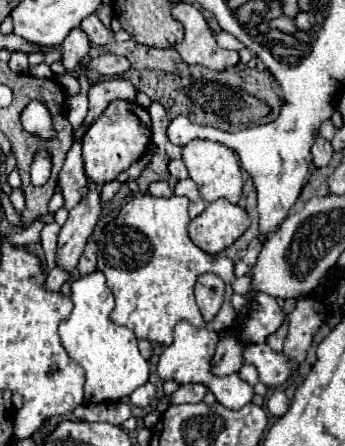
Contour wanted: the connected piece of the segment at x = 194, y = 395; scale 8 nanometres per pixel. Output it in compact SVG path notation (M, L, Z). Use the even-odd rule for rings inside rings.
M184 384L180 386L168 400L170 406L178 406L178 404L198 404L202 402L206 394L206 388L202 384Z

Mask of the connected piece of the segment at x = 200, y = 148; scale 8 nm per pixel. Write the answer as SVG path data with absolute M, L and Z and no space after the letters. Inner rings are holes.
M192 140L186 146L182 146L182 160L188 168L190 178L200 186L200 196L206 202L216 202L218 198L226 198L232 204L238 204L244 182L242 182L242 170L240 170L234 150L218 142Z

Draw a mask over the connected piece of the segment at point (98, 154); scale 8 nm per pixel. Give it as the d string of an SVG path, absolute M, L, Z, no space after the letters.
M112 100L104 114L88 126L82 138L82 158L86 176L96 184L106 184L114 180L120 172L130 168L134 162L142 158L146 148L150 146L150 114L136 102L128 100Z

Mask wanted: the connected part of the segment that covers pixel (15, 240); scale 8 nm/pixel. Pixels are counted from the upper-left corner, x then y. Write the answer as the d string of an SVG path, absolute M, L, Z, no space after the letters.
M32 222L28 228L24 228L22 232L8 236L8 240L12 240L12 244L16 246L26 246L26 244L38 244L40 242L40 230L42 230L42 222Z

